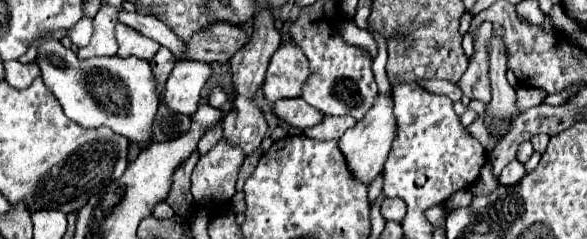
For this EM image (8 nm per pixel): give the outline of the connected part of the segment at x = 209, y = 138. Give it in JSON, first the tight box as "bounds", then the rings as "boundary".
{"bounds":[198,124,220,156],"boundary":[[[218,124],[218,128],[210,128],[210,130],[200,138],[200,142],[198,142],[198,154],[204,156],[208,150],[212,150],[214,144],[218,144],[218,140],[220,140],[220,124]]]}

